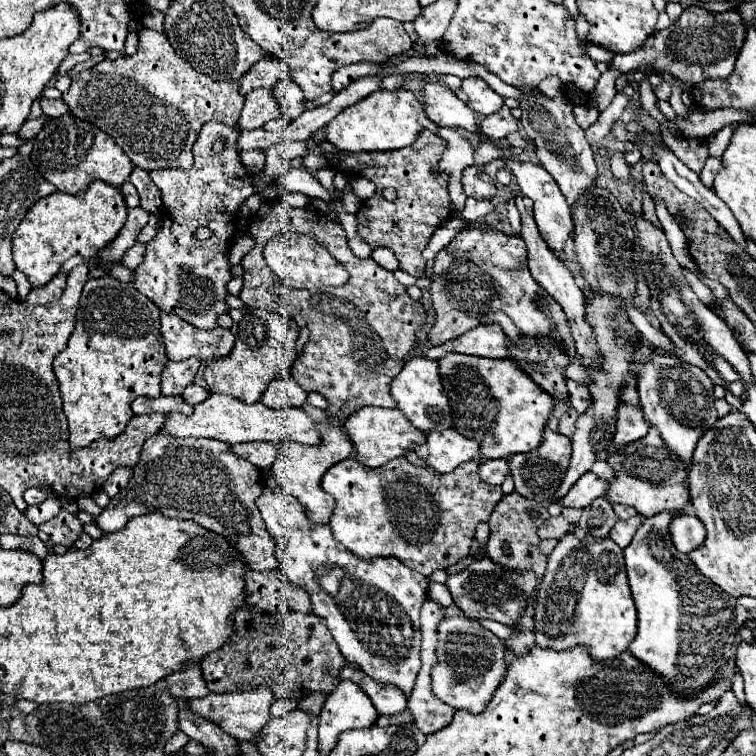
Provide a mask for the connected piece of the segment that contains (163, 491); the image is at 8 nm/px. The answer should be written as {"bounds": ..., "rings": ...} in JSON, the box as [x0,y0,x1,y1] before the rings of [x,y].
{"bounds":[97,432,275,570],"rings":[[[159,432],[145,440],[141,458],[133,468],[133,478],[125,490],[103,508],[97,526],[105,532],[113,532],[123,528],[129,518],[149,512],[161,512],[167,518],[195,520],[211,532],[229,536],[249,564],[249,570],[275,570],[273,538],[255,506],[263,486],[263,474],[251,462],[233,454],[229,444],[211,438],[173,438]]]}

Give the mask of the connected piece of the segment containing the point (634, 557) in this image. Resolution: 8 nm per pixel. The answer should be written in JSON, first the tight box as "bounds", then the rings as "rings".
{"bounds":[625,512,751,694],"rings":[[[663,512],[651,518],[643,518],[643,524],[637,530],[633,542],[625,548],[627,578],[637,608],[637,636],[629,644],[629,652],[665,682],[675,682],[673,688],[677,694],[689,694],[705,688],[703,684],[715,680],[719,672],[723,672],[723,668],[735,658],[737,630],[751,620],[751,612],[739,606],[733,596],[721,592],[717,586],[707,586],[699,582],[699,570],[693,566],[687,554],[677,552],[669,538],[669,522],[675,516],[677,512]]]}

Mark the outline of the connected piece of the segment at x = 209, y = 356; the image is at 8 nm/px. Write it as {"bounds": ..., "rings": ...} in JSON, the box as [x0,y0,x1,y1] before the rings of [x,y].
{"bounds":[159,314,233,360],"rings":[[[161,314],[161,328],[159,328],[165,344],[165,354],[169,360],[187,360],[187,358],[199,358],[199,360],[213,360],[213,358],[223,358],[231,352],[233,348],[233,334],[221,326],[213,330],[197,330],[191,324],[179,320],[173,314]]]}

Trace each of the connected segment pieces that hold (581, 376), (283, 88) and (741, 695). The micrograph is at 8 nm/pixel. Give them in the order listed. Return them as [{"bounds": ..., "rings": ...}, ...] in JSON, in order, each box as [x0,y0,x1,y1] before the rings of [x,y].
[{"bounds":[565,360,589,384],"rings":[[[573,360],[573,362],[567,366],[565,376],[571,378],[571,380],[577,380],[579,384],[585,384],[585,382],[589,384],[589,374],[581,368],[581,362],[579,362],[579,360]]]},{"bounds":[273,76,305,120],"rings":[[[287,76],[285,80],[279,80],[273,88],[273,96],[277,98],[277,104],[281,106],[283,114],[289,120],[295,120],[303,114],[305,106],[303,106],[303,92],[301,88],[295,84],[295,80],[291,76]]]},{"bounds":[732,668,746,704],"rings":[[[737,668],[735,670],[735,677],[732,684],[732,691],[741,704],[746,703],[743,677],[741,676],[741,673]]]}]

